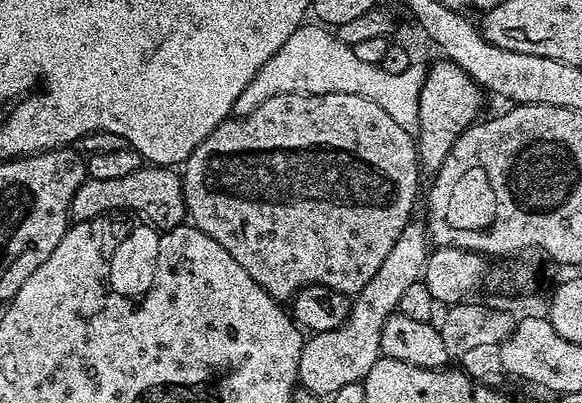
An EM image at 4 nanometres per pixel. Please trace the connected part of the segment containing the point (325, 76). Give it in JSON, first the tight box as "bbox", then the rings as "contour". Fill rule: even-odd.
{"bbox":[233,22,426,133],"contour":[[[306,22],[295,30],[295,34],[291,34],[291,38],[287,38],[287,42],[283,42],[283,46],[279,46],[279,50],[275,50],[275,54],[271,54],[271,58],[267,58],[267,62],[263,62],[263,66],[259,66],[255,78],[251,78],[251,82],[247,82],[243,94],[239,94],[239,98],[235,98],[233,112],[238,117],[246,116],[251,114],[251,110],[263,106],[263,102],[267,102],[267,98],[275,98],[279,94],[299,94],[300,96],[359,94],[359,98],[371,98],[371,102],[375,102],[375,106],[383,106],[383,110],[387,110],[387,114],[391,114],[391,118],[395,118],[395,122],[399,122],[399,126],[403,126],[403,130],[416,133],[419,126],[419,96],[423,90],[426,71],[426,65],[423,66],[417,62],[410,62],[407,70],[402,72],[388,72],[383,70],[380,64],[363,62],[355,55],[353,45],[344,44],[337,37],[336,31],[317,22]]]}

